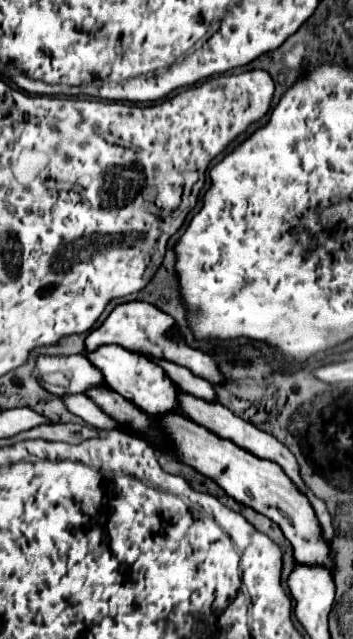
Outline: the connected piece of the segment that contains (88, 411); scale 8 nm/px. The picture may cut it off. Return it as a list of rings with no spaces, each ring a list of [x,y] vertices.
[[[86,394],[60,396],[60,400],[66,404],[66,410],[70,410],[76,416],[80,416],[84,422],[88,422],[94,428],[100,428],[100,430],[114,430],[114,428],[118,428],[118,422],[112,420],[110,416],[106,416]]]

